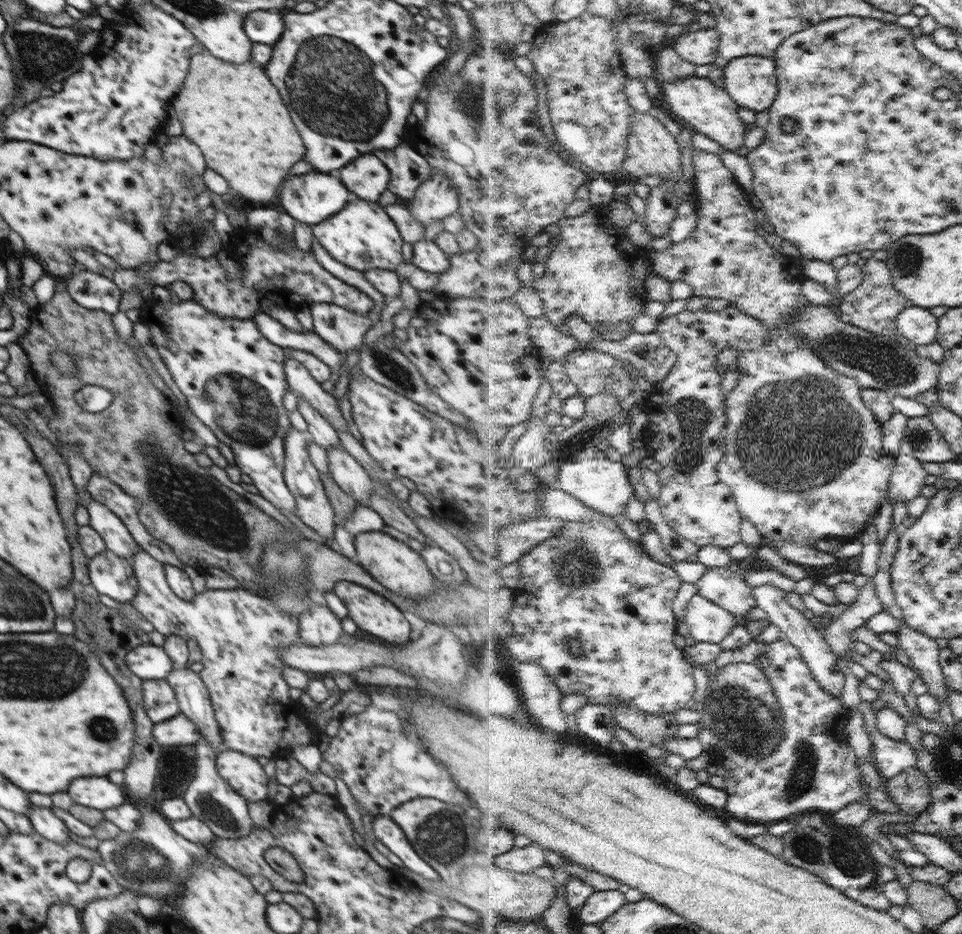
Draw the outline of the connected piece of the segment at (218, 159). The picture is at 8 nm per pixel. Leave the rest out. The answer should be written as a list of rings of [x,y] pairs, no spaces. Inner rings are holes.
[[[205,51],[195,54],[190,64],[192,72],[186,77],[180,93],[171,101],[178,121],[182,123],[182,135],[200,146],[208,168],[224,176],[236,194],[248,198],[249,202],[272,200],[288,170],[302,160],[306,152],[278,90],[270,84],[265,69],[252,60],[244,64],[228,64]]]

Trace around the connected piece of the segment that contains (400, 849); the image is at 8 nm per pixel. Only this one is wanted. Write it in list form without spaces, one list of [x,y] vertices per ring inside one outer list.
[[[376,815],[372,821],[376,840],[384,844],[390,852],[394,853],[402,862],[402,866],[412,872],[421,874],[431,881],[441,880],[441,875],[434,870],[414,848],[408,843],[404,831],[396,824],[390,816]]]

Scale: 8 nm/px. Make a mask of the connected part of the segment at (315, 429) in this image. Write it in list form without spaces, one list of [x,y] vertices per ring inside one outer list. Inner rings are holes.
[[[300,396],[297,398],[297,409],[308,424],[308,434],[317,445],[326,450],[340,445],[337,430],[307,400]]]

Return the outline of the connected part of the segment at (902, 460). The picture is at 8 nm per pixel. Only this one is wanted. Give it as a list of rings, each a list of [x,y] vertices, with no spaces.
[[[900,452],[897,456],[895,474],[891,480],[889,499],[892,502],[902,500],[914,502],[922,494],[928,478],[928,469],[916,455]]]

